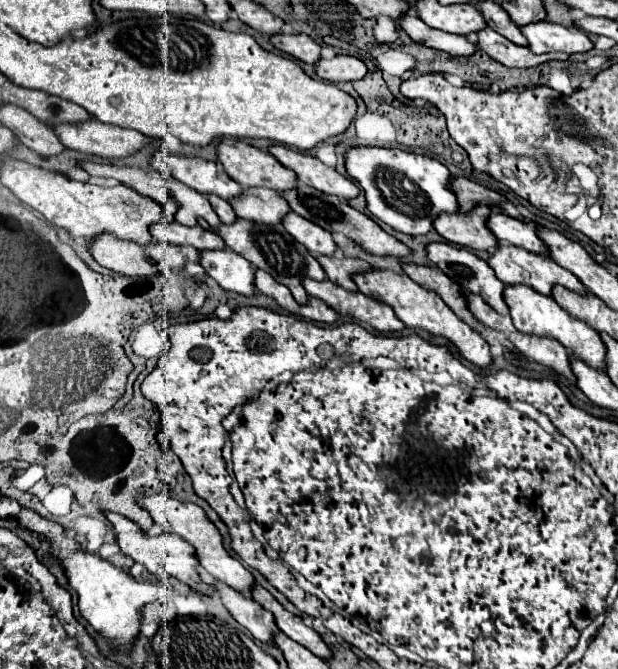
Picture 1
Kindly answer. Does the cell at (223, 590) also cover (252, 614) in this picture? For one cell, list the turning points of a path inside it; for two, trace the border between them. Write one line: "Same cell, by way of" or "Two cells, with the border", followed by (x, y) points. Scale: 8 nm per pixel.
Same cell, by way of (238, 605)

